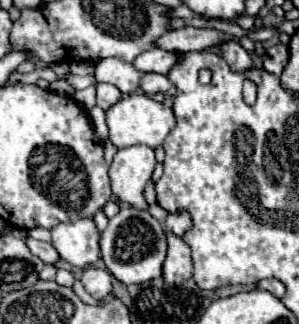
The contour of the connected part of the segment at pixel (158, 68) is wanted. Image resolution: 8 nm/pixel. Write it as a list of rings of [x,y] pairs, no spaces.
[[[154,48],[148,52],[142,52],[136,60],[134,66],[140,72],[156,72],[156,74],[168,74],[170,68],[174,68],[174,64],[178,64],[178,60],[182,60],[182,52],[168,52],[162,48]]]

